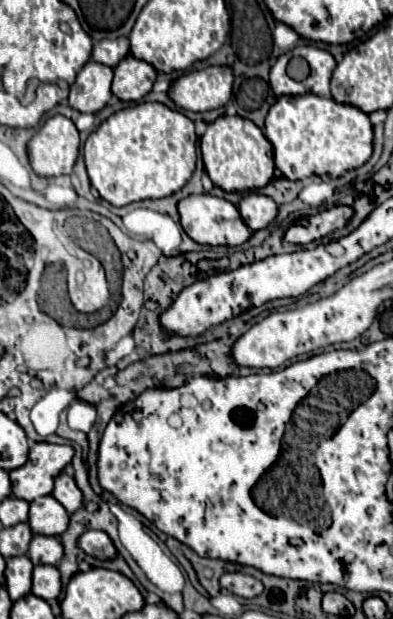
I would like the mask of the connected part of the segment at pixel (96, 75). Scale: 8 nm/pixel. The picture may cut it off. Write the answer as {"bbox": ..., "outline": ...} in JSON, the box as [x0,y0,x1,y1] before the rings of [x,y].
{"bbox":[69,60,113,114],"outline":[[[89,60],[77,74],[75,84],[71,86],[69,94],[71,108],[83,114],[99,112],[111,98],[111,80],[113,70],[109,66],[101,66],[99,62]]]}

